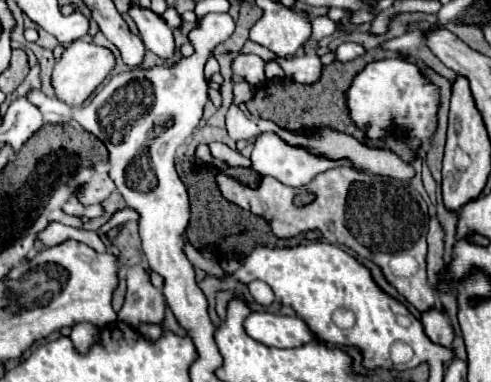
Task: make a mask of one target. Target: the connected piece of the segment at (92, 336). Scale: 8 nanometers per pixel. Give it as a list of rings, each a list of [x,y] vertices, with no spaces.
[[[80,323],[72,329],[70,337],[72,341],[76,341],[76,347],[84,353],[84,349],[88,349],[88,345],[92,345],[92,341],[96,341],[96,325],[88,325],[88,323]]]

